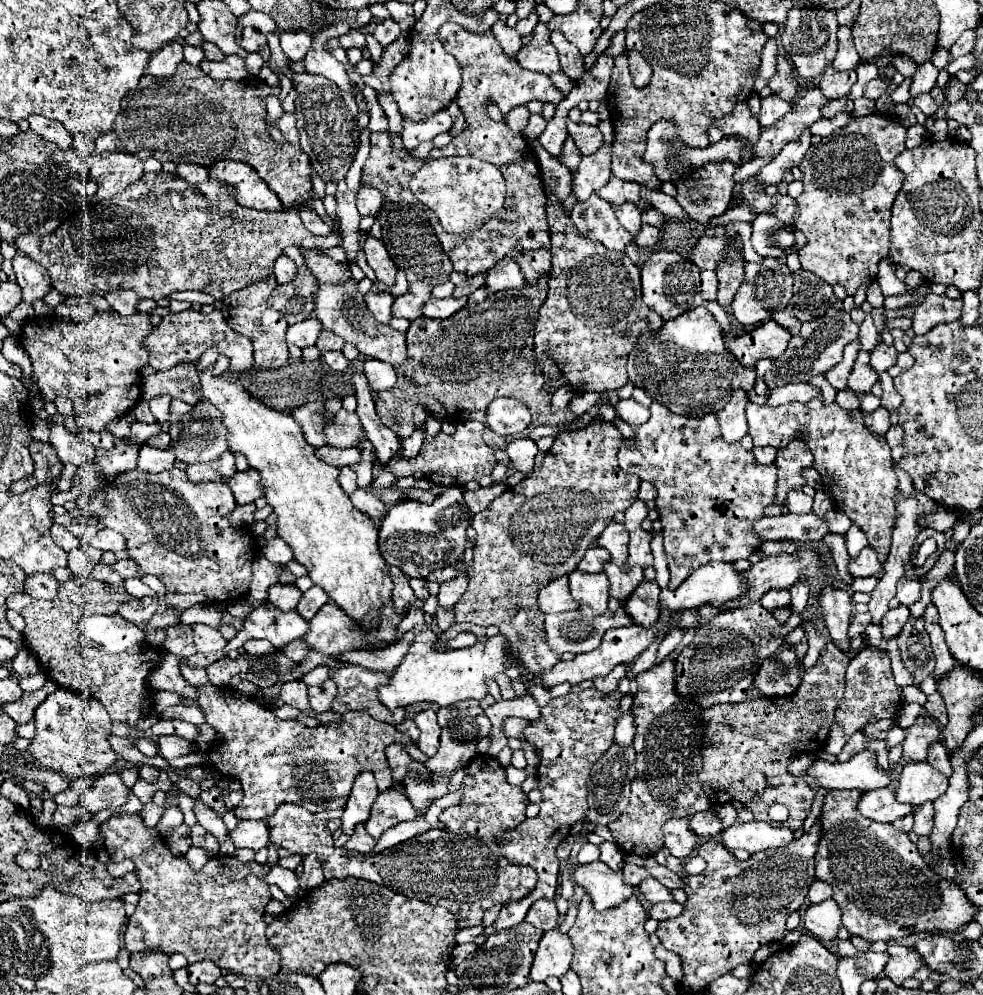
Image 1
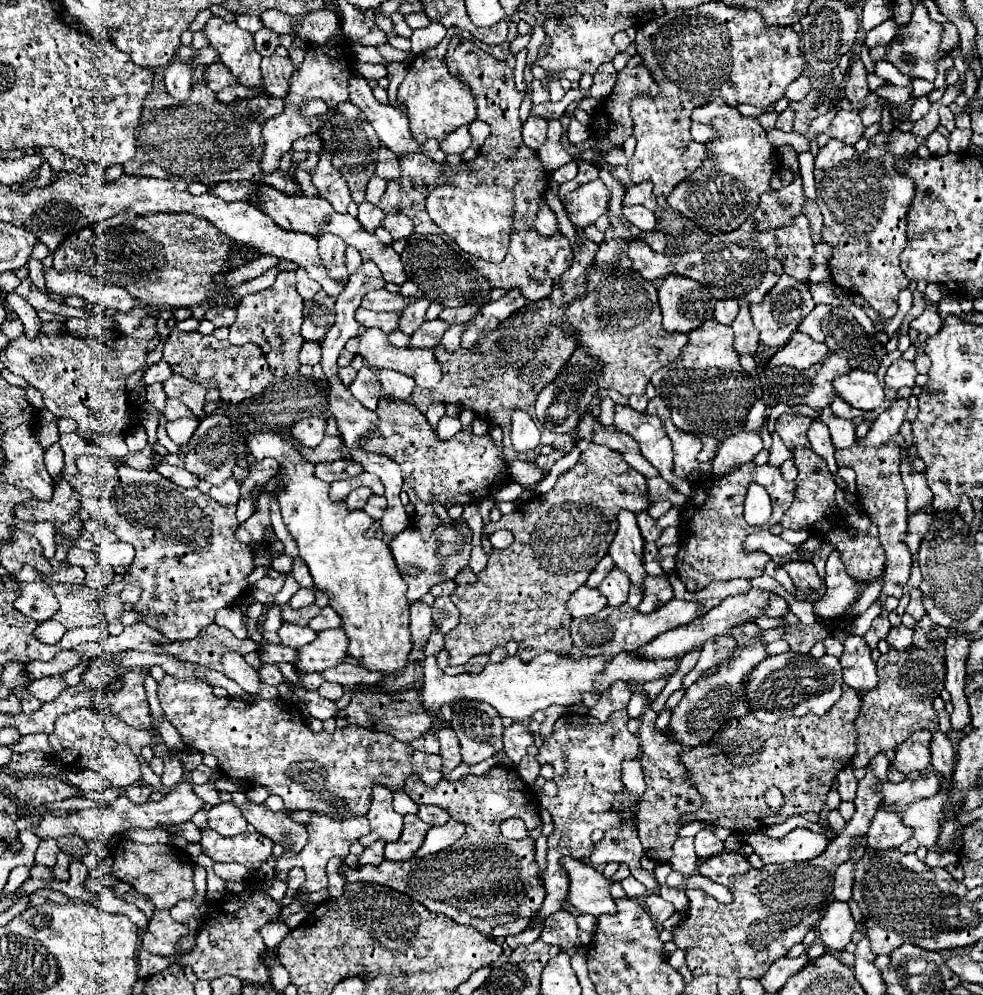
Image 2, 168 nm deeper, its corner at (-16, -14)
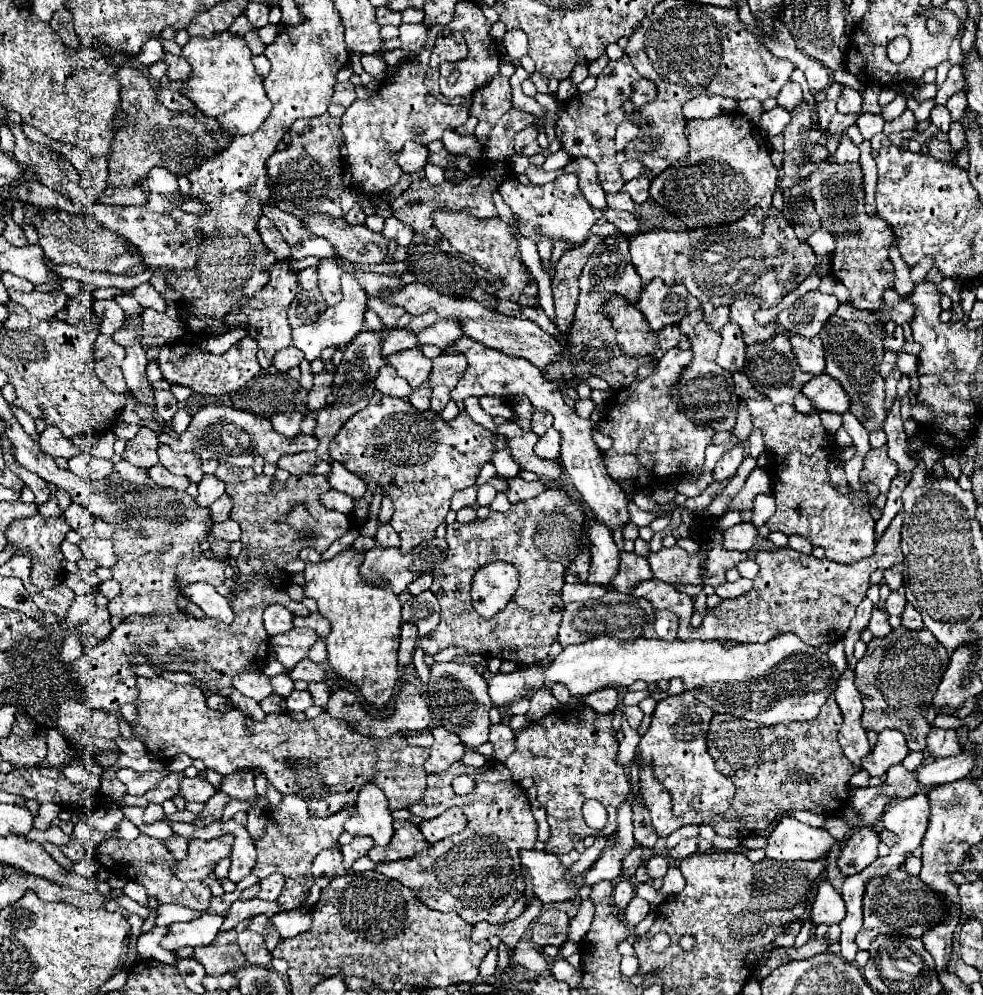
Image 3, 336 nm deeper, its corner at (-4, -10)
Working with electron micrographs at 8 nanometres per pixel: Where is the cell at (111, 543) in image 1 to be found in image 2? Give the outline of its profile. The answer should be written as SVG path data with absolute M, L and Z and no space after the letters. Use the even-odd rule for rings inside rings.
M116 541L112 545L106 545L106 547L100 547L96 551L100 563L108 563L112 567L120 567L120 565L130 565L132 559L134 559L134 549L130 547L130 543L122 543L122 541Z

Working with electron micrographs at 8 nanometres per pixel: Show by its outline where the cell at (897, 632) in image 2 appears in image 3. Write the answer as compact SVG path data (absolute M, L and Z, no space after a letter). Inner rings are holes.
M878 607L872 611L872 619L870 619L868 627L870 627L874 637L884 637L884 635L888 635L892 631L892 627L888 623L888 615Z

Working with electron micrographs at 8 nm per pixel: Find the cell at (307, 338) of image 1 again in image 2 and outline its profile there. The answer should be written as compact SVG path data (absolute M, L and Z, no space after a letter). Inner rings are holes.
M306 341L300 349L300 363L316 365L316 363L320 363L320 353L322 353L320 341Z

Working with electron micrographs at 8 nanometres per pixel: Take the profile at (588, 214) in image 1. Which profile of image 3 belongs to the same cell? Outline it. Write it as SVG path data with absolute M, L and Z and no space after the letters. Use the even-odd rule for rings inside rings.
M754 207L740 221L720 227L698 227L680 233L666 229L658 229L658 233L640 233L630 241L630 255L644 283L660 277L666 285L684 285L690 295L700 299L700 303L712 303L714 307L728 305L732 303L732 299L742 299L744 295L760 297L764 309L774 307L782 301L782 297L792 293L812 273L816 265L816 255L812 247L796 239L792 225L776 207Z

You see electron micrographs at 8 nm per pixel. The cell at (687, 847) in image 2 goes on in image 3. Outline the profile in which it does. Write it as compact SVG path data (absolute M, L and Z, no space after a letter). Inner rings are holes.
M654 855L654 857L650 857L648 859L648 863L646 863L646 873L648 873L648 877L650 879L662 879L664 875L666 875L666 871L668 871L668 857L664 857L664 855Z

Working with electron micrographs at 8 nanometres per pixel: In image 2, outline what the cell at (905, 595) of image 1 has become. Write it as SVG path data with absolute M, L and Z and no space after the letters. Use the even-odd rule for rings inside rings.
M920 589L910 591L910 603L908 603L908 607L906 607L906 613L910 613L916 621L926 615L926 609L924 609L924 605L922 605L922 591L920 591Z

